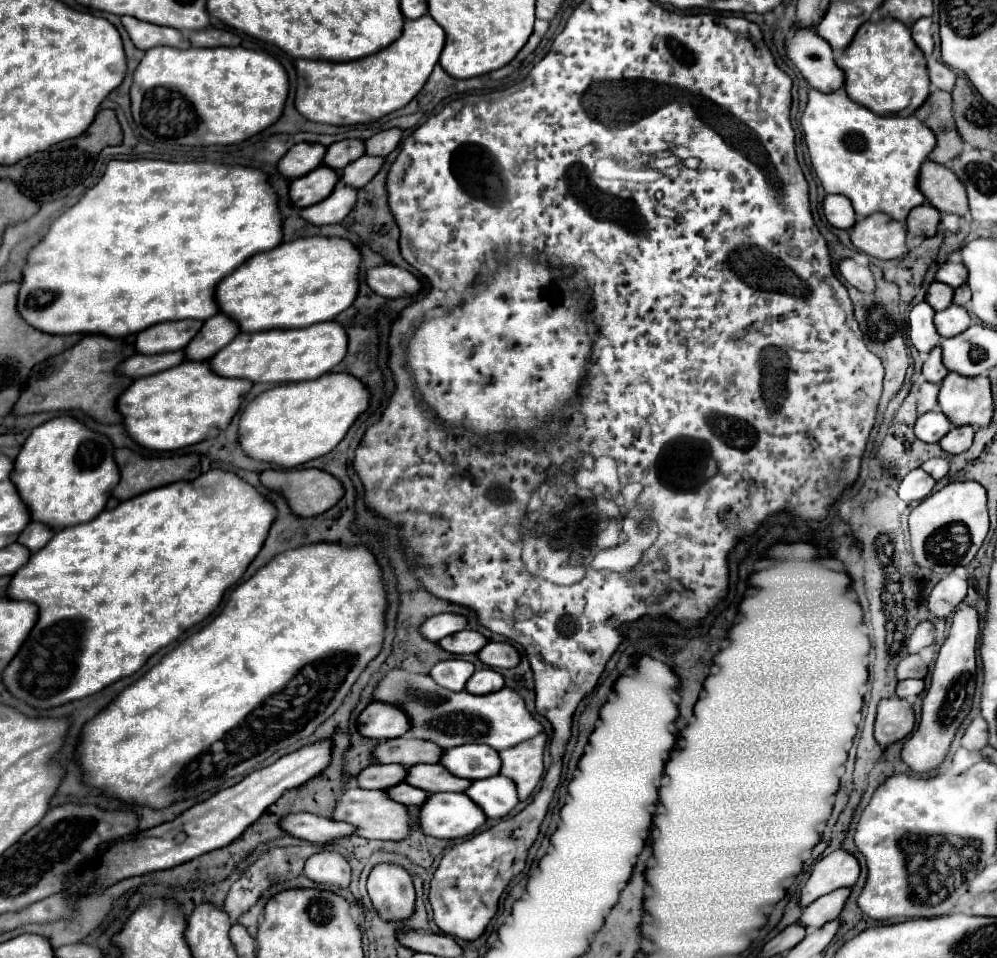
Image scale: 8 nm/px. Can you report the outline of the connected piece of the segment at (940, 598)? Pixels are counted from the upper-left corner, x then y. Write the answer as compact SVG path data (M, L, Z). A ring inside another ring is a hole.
M951 572L945 580L941 580L933 588L929 596L929 610L937 618L945 618L957 608L957 604L963 602L965 596L967 596L967 578Z

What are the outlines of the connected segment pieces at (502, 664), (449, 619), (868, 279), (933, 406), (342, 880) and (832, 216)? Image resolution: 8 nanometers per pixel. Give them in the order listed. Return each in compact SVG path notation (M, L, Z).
M489 642L479 658L491 668L515 668L521 662L521 654L509 642Z
M439 614L439 616L429 618L421 626L423 636L433 640L433 642L439 642L441 638L451 636L455 632L461 632L465 628L467 628L467 618L463 614Z
M847 258L847 260L841 260L839 262L839 272L843 274L843 278L855 286L859 292L875 292L877 290L877 284L875 284L875 278L873 278L873 272L869 270L869 266L861 266L857 264L855 260Z
M923 382L921 390L919 390L919 402L917 402L917 410L923 412L931 412L937 410L937 394L939 394L939 386L931 384L931 382Z
M321 850L321 852L313 854L307 860L305 876L309 880L313 880L315 884L349 888L349 884L351 884L351 866L341 854Z
M827 196L823 202L823 212L825 218L829 220L831 226L841 228L841 230L851 230L857 224L857 214L851 206L851 202L843 196Z

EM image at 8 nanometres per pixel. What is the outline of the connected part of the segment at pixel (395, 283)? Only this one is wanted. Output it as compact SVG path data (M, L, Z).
M379 266L367 272L367 284L385 298L413 296L421 290L421 282L407 270L397 266Z

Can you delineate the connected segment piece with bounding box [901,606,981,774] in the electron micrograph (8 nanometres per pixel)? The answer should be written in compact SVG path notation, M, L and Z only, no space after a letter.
M965 606L953 614L949 636L945 638L939 650L931 686L923 698L923 714L919 728L903 744L903 752L901 752L901 760L917 774L935 770L943 764L955 732L971 712L975 682L977 682L977 640L981 632L979 624L981 624L979 612L973 606Z

